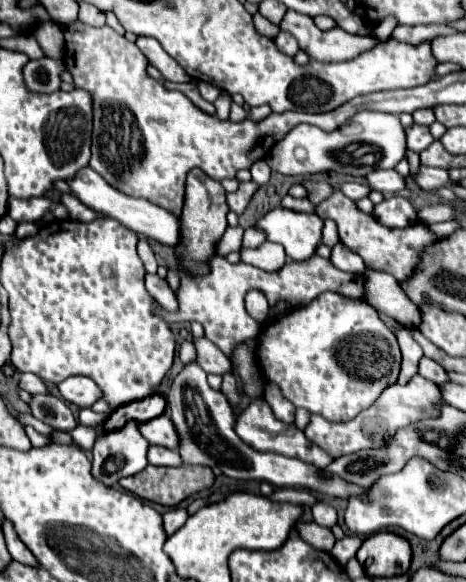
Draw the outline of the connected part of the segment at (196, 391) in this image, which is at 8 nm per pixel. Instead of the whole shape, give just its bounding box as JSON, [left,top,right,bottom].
[167,362,365,498]

